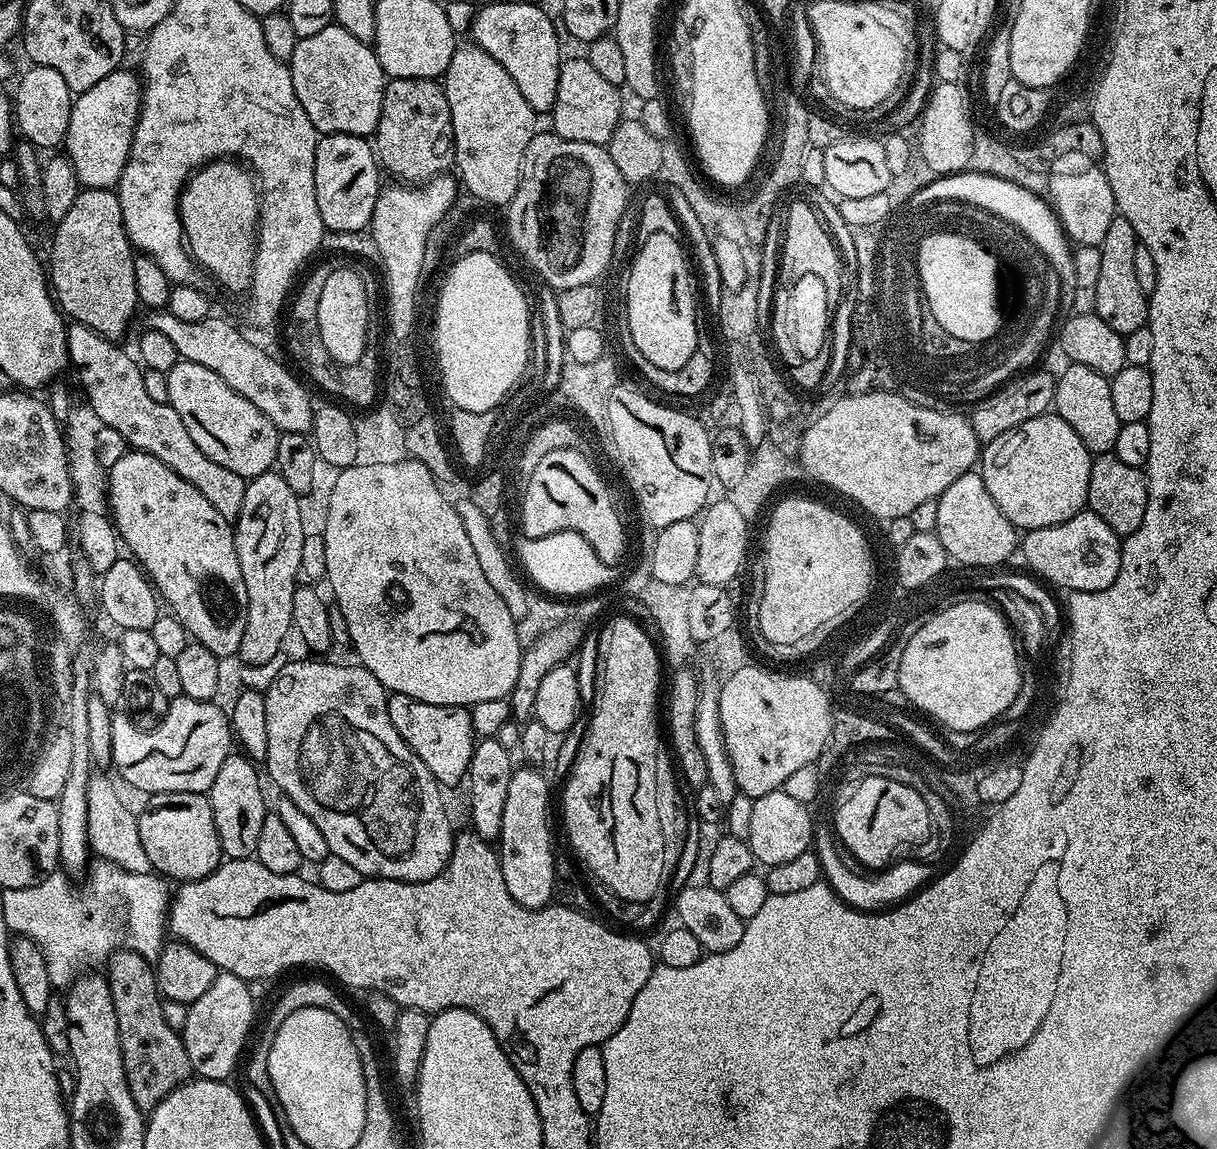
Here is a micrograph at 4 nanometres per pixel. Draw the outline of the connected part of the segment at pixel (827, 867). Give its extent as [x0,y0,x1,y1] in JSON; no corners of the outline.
[813,819,936,911]

